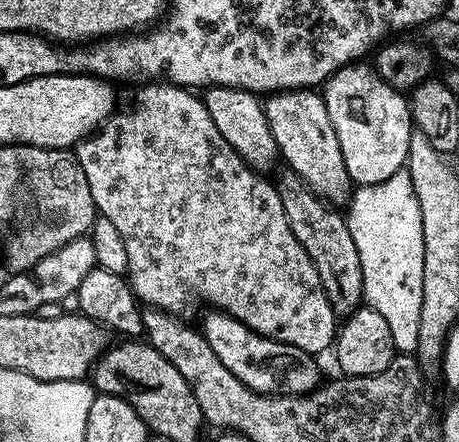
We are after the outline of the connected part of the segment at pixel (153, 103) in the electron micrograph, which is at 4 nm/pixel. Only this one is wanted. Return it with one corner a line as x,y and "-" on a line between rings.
149,81
133,95
133,104
126,111
114,110
113,114
97,128
93,134
81,140
75,148
77,164
83,169
87,177
87,185
91,185
91,197
97,206
100,215
107,217
115,229
119,229
119,237
123,237
123,245
127,245
127,265
129,270
127,278
134,295
145,307
157,307
160,311
167,311
171,315
184,316
188,307
196,303
209,303
210,308
225,311
231,317
243,321
243,325
250,327
268,339
274,339
287,345
295,345
295,349
303,349
314,357
320,356
320,351
325,351
334,346
339,330
338,316
333,314
331,305
327,301
327,293
323,293
323,285
319,281
319,273
315,273
315,265
311,257
295,241
295,233
291,233
291,225
287,221
287,213
283,213
283,201
279,201
279,193
272,182
269,183
264,174
252,171
223,141
223,133
215,129
215,121
211,121
211,113
207,113
204,102
197,99
192,90
177,86
168,81

